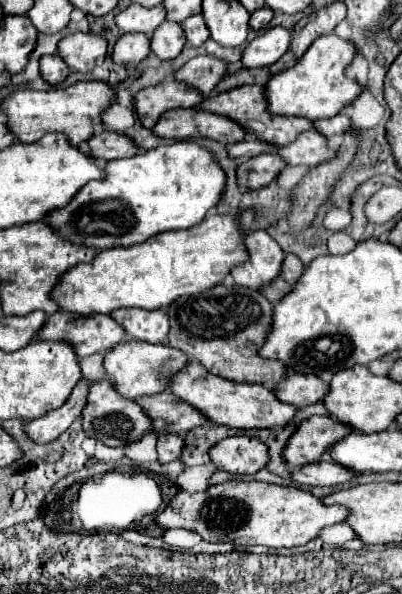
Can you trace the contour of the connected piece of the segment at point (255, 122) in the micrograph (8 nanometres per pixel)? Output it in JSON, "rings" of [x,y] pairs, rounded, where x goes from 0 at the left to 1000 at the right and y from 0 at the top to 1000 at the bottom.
{"rings":[[[609,143],[609,146],[585,146],[580,153],[535,157],[535,160],[515,163],[490,184],[515,184],[525,190],[575,197],[595,210],[604,210],[619,224],[629,224],[644,234],[679,241],[689,247],[709,247],[714,241],[729,241],[729,234],[739,234],[739,227],[749,227],[749,221],[779,217],[779,204],[769,204],[769,200],[709,200],[704,194],[679,194],[674,187],[664,187],[659,146],[639,146],[639,143]]]}

